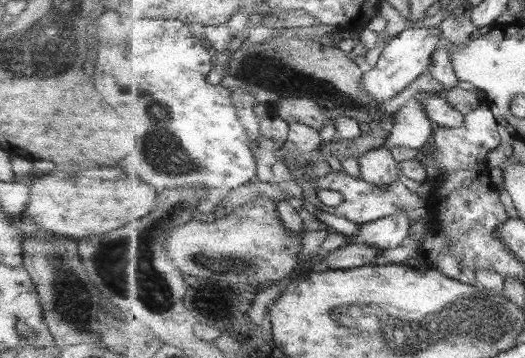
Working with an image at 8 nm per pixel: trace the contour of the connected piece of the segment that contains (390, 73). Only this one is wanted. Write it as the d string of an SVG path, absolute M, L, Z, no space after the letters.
M437 27L413 28L401 32L387 42L378 63L365 70L361 79L361 88L367 98L373 102L387 102L399 96L405 88L409 88L421 74L430 71L433 54L440 50L441 32Z

